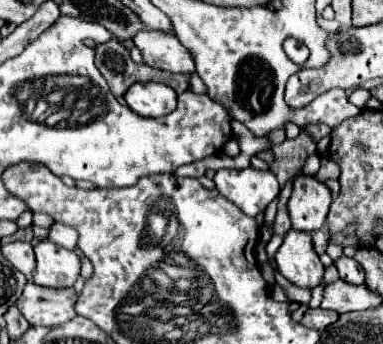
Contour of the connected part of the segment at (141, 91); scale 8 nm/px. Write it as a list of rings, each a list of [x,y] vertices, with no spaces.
[[[134,83],[124,99],[132,111],[144,117],[160,117],[176,109],[176,91],[162,83]]]

